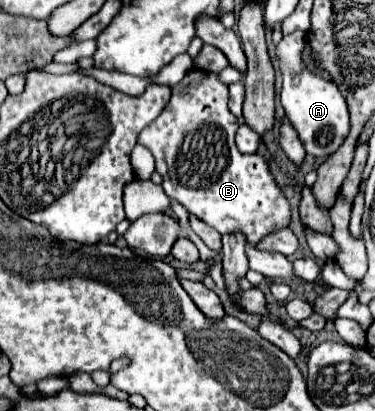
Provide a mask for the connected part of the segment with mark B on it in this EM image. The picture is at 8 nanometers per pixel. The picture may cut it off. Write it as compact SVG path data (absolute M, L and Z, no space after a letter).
M192 68L186 72L182 82L170 90L172 96L162 110L162 116L158 116L154 124L146 126L138 136L138 144L146 146L156 160L156 172L160 172L164 178L164 192L172 200L178 200L190 214L216 228L220 234L242 232L248 244L258 244L270 232L286 228L292 220L290 204L270 174L268 158L262 154L244 156L236 148L234 136L238 130L238 120L228 110L228 86L220 82L214 72Z

